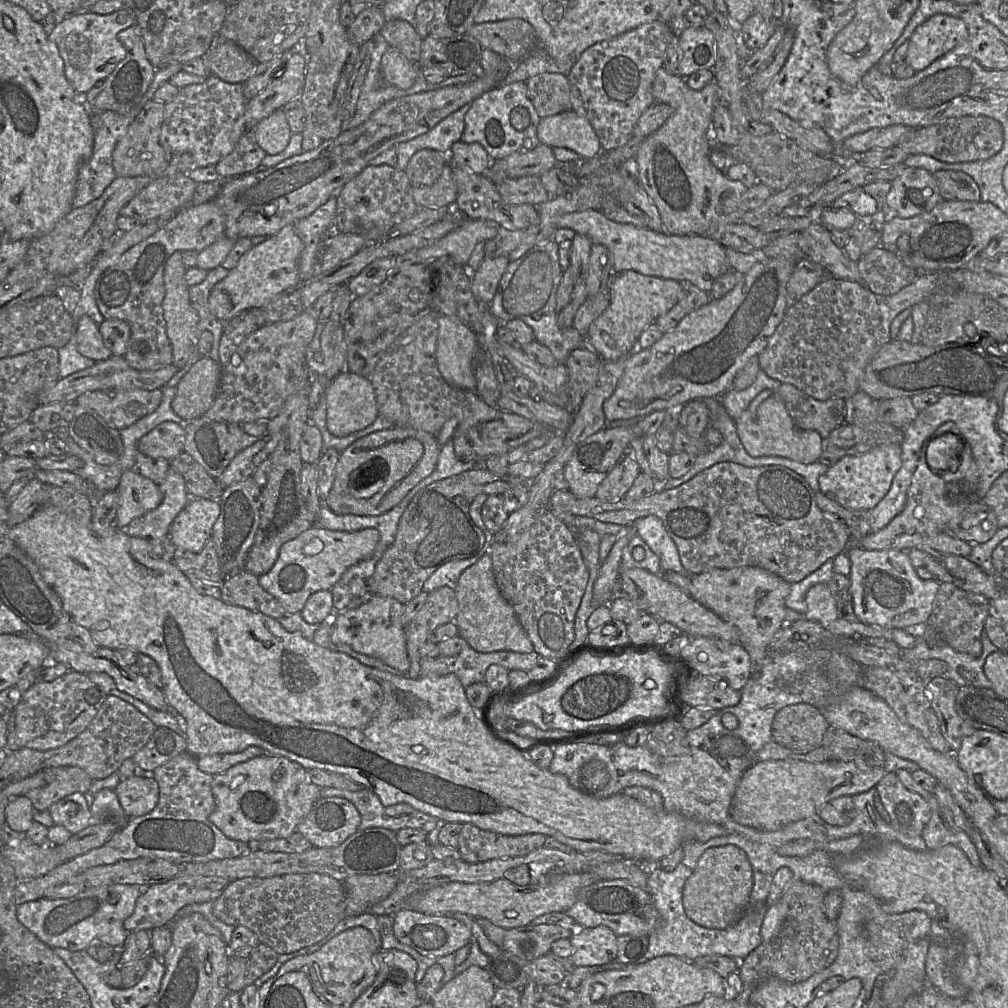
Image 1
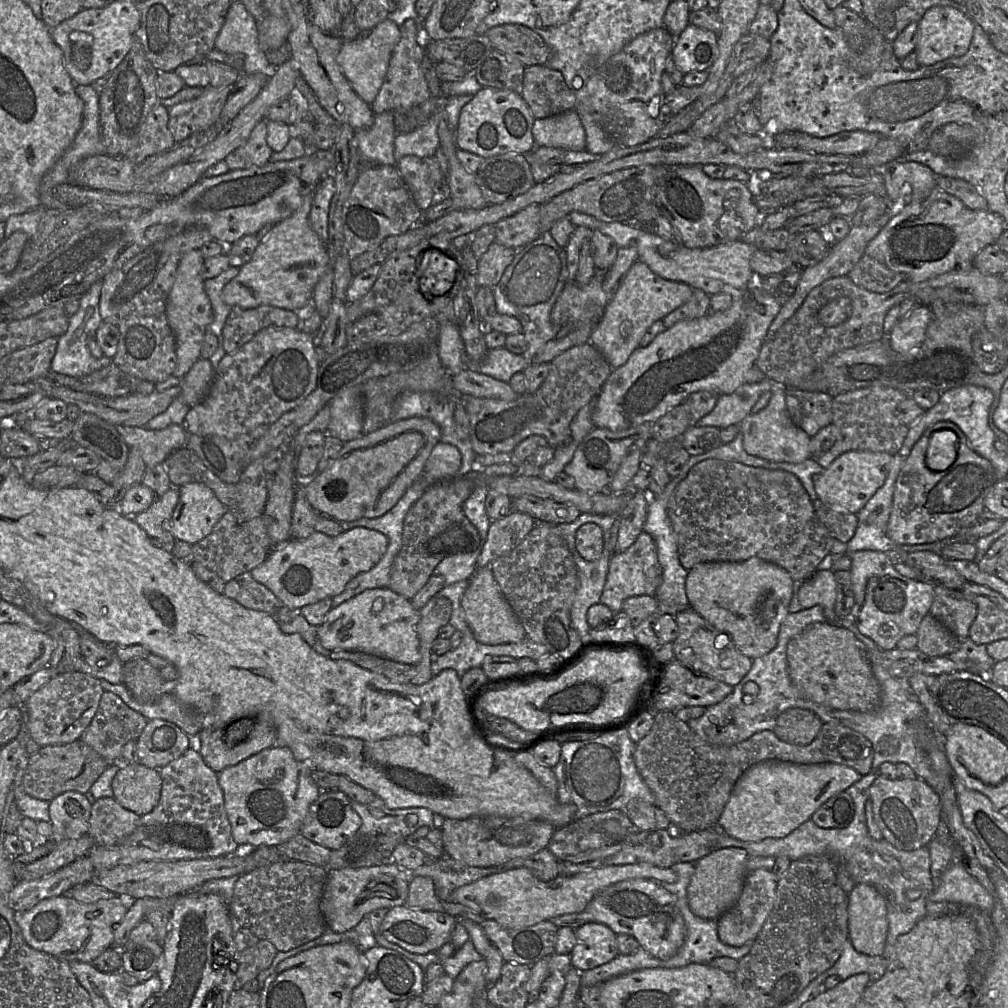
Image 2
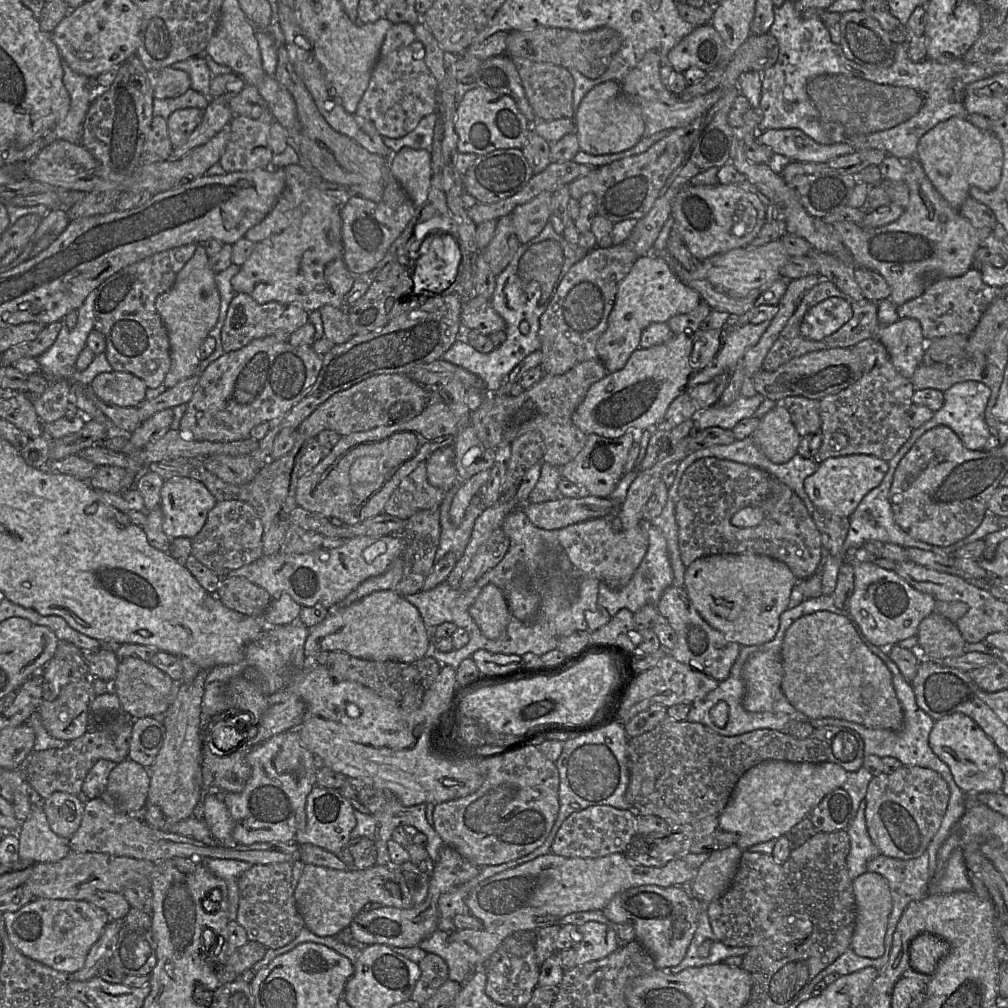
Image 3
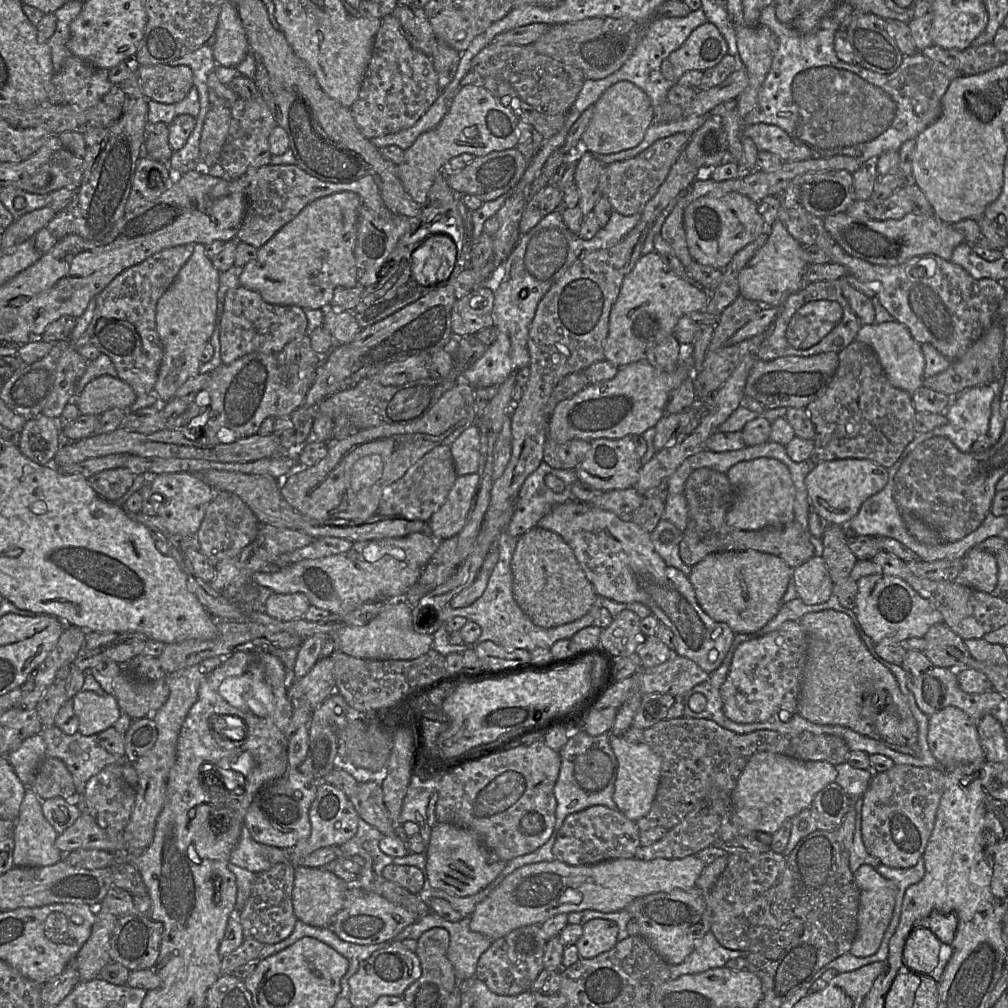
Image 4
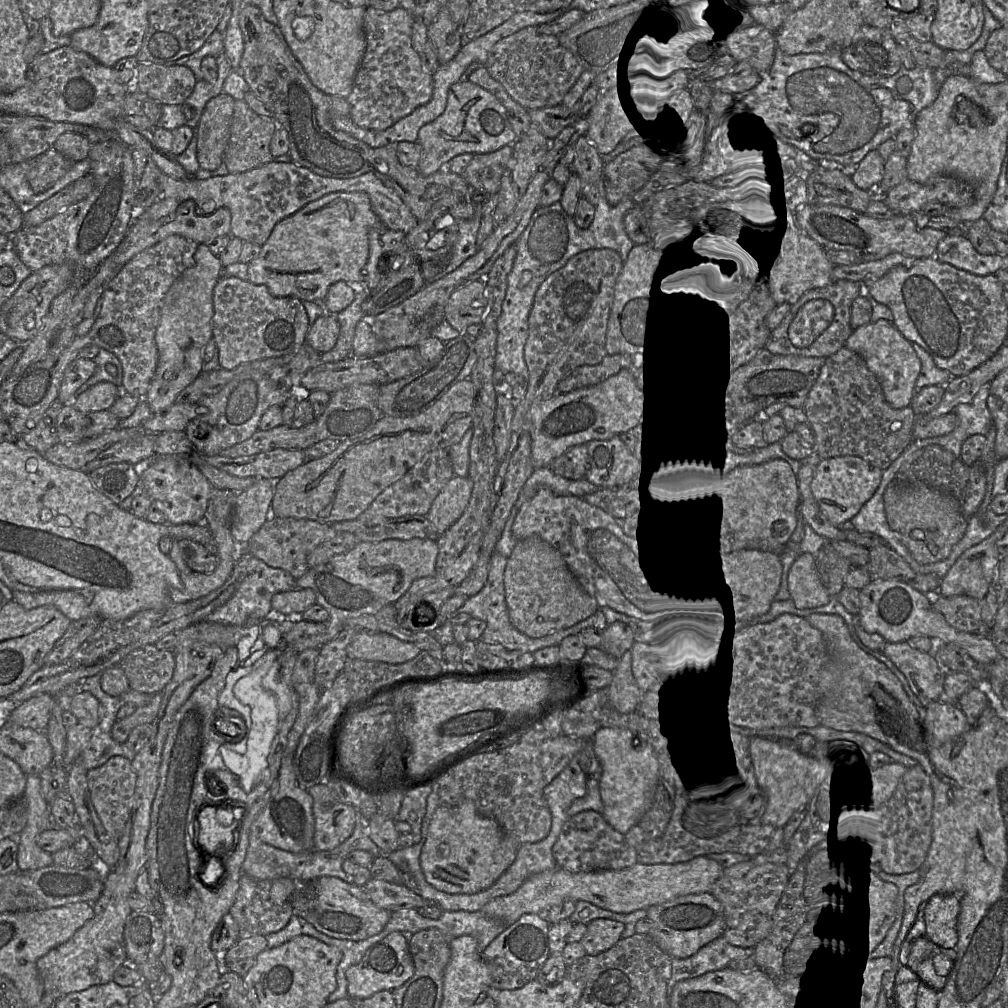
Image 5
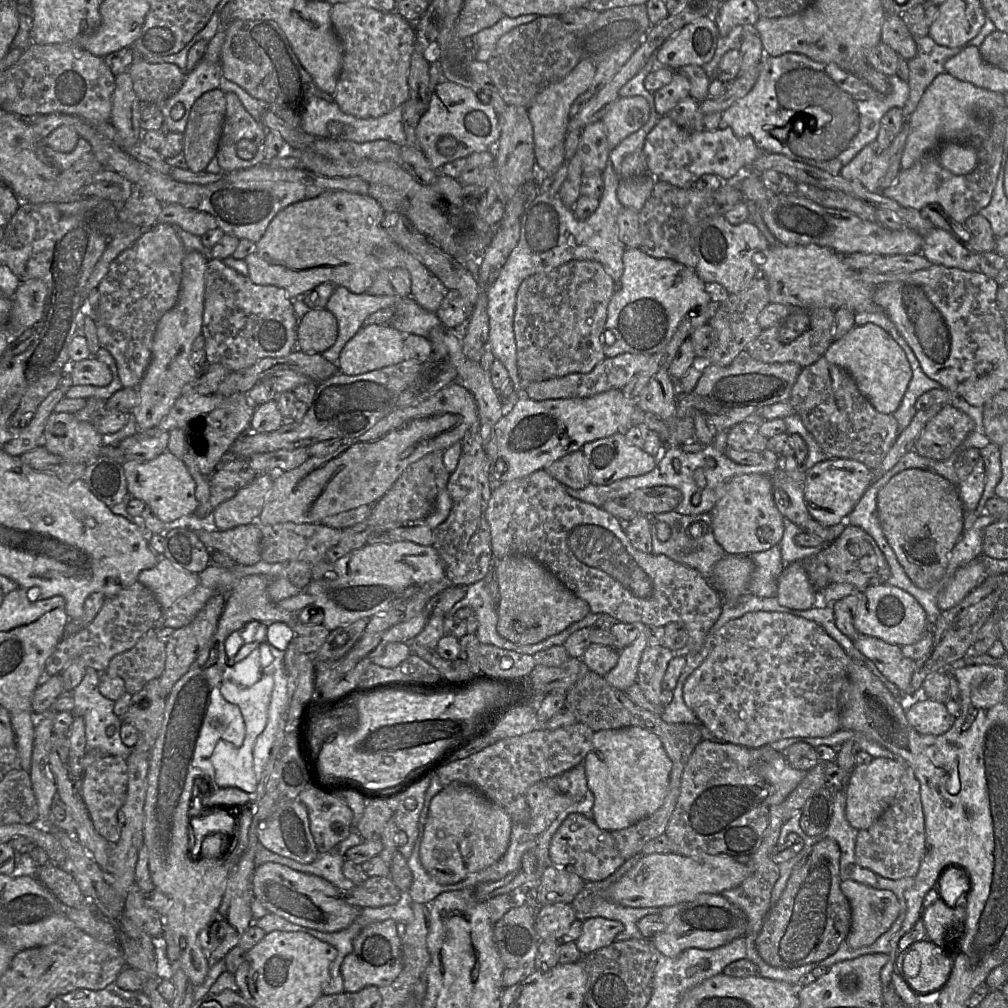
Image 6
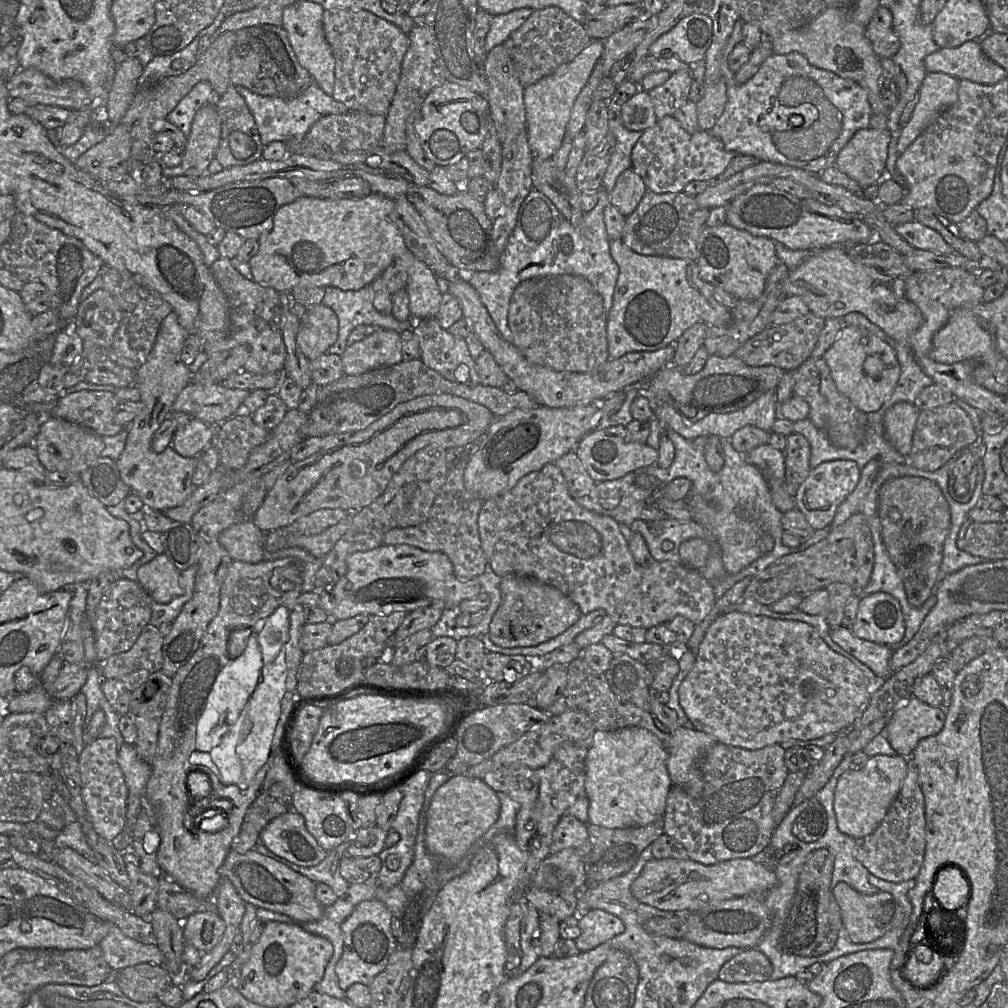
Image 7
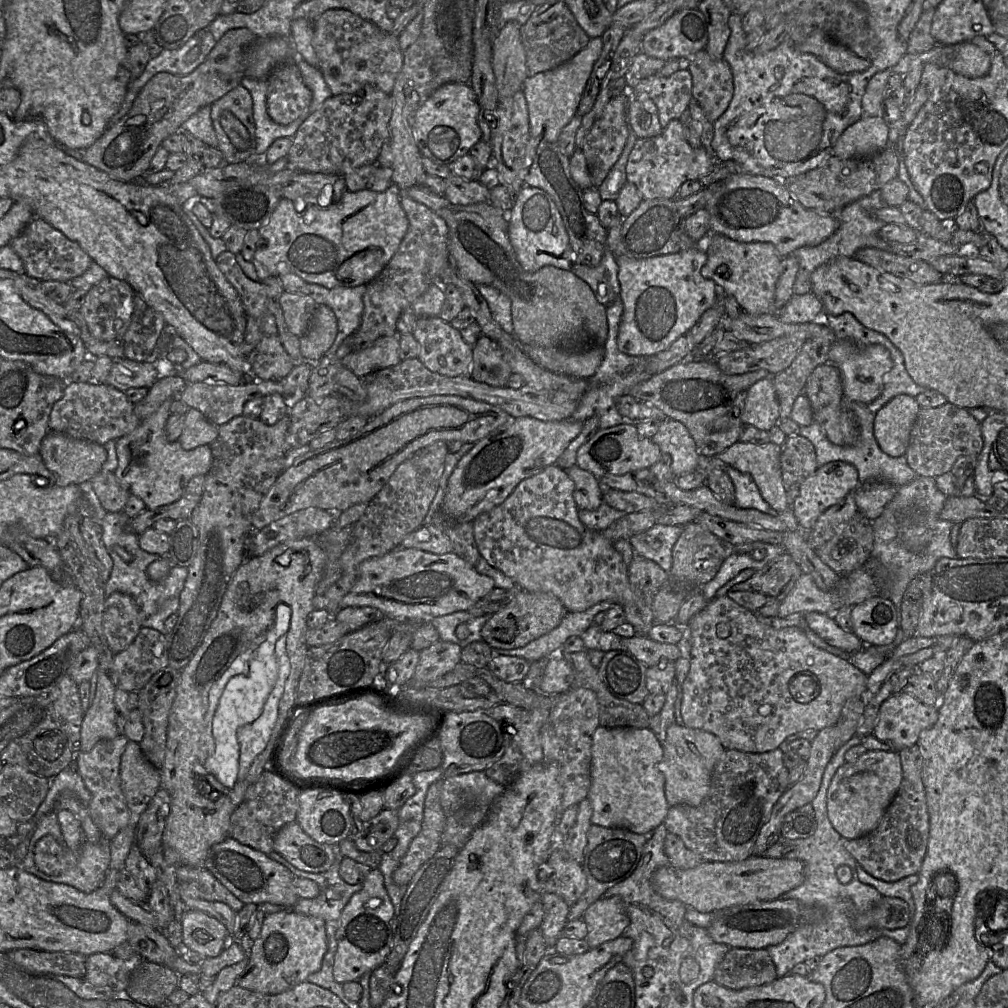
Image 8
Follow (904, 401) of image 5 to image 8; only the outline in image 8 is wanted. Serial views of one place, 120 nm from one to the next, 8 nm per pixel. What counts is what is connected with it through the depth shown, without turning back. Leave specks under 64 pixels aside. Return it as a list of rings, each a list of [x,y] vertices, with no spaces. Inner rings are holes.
[[[836,340],[829,352],[829,362],[833,363],[840,371],[844,395],[851,401],[871,403],[883,391],[883,378],[888,373],[893,361],[889,350],[881,344],[872,344],[858,349],[849,341]]]

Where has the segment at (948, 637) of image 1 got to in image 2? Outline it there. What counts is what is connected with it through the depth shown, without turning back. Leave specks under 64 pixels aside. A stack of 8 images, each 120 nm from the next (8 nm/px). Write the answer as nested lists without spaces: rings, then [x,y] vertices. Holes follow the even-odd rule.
[[[935,584],[930,614],[961,640],[966,640],[975,620],[977,607],[960,590]]]

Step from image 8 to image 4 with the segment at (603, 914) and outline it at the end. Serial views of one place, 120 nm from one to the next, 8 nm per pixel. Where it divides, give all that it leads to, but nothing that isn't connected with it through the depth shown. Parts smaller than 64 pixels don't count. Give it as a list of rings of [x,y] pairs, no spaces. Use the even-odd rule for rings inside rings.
[[[592,919],[583,925],[583,934],[576,942],[580,958],[594,958],[611,950],[617,943],[618,925],[607,919]]]

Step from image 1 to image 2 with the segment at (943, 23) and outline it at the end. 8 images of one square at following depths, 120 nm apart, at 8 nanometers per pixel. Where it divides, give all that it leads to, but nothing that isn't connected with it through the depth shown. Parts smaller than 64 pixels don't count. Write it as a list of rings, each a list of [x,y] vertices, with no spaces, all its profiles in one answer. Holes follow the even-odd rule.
[[[933,6],[918,21],[915,46],[919,66],[928,66],[951,57],[964,55],[969,49],[975,22],[964,11],[950,6]]]

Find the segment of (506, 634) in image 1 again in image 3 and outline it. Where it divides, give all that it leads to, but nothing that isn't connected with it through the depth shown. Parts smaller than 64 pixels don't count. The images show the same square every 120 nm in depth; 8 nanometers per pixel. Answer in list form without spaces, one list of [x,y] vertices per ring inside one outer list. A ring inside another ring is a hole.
[[[487,584],[469,608],[469,613],[482,634],[497,640],[506,633],[511,619],[504,593],[494,584]]]

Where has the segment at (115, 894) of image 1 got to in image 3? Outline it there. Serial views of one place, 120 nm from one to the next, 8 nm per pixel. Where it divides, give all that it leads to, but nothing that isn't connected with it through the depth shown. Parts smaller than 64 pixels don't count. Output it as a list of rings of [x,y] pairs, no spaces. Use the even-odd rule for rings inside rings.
[[[39,898],[2,917],[11,943],[25,956],[66,974],[80,970],[104,928],[111,922],[107,912],[86,900]]]

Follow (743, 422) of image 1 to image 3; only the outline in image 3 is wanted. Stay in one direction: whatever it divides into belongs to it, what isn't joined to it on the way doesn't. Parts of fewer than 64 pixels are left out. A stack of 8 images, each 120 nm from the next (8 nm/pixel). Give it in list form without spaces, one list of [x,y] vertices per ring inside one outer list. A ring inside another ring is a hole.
[[[776,402],[776,406],[760,419],[758,428],[750,437],[763,454],[776,464],[786,463],[796,455],[801,440],[781,402]]]

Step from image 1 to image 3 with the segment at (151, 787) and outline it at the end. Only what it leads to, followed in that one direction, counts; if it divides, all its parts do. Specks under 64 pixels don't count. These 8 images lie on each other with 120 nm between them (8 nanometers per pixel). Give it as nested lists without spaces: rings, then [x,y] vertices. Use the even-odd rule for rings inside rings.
[[[126,758],[110,772],[106,790],[115,797],[120,811],[141,815],[147,803],[149,785],[148,768]]]

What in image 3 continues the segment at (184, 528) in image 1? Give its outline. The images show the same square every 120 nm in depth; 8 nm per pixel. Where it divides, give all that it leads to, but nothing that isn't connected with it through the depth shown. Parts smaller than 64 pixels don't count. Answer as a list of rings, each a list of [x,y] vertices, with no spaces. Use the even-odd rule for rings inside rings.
[[[177,477],[164,482],[160,491],[163,511],[162,528],[170,538],[194,538],[203,528],[208,513],[218,502],[204,484],[189,477]]]

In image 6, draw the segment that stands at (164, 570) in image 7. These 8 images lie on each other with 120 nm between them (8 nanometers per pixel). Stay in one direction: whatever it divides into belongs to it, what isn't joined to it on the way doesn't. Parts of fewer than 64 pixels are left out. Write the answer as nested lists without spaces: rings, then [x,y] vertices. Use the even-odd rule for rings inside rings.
[[[163,556],[154,568],[142,570],[138,581],[153,592],[162,609],[165,609],[191,593],[197,587],[199,578],[197,573],[176,566]]]

